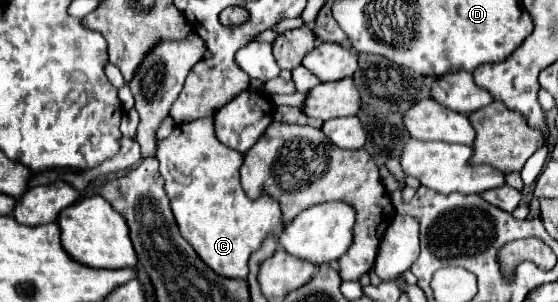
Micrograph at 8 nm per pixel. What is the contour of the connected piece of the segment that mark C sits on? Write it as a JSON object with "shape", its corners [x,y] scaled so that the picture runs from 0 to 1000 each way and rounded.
{"shape":[[[378,391],[314,417],[303,457],[281,464],[278,523],[289,543],[285,570],[296,589],[296,629],[306,656],[306,695],[324,781],[339,795],[353,848],[382,901],[439,927],[446,907],[446,848],[482,775],[500,781],[511,755],[496,662],[486,649],[468,649],[464,662],[443,656],[428,603],[435,510],[400,483],[385,457]]]}

